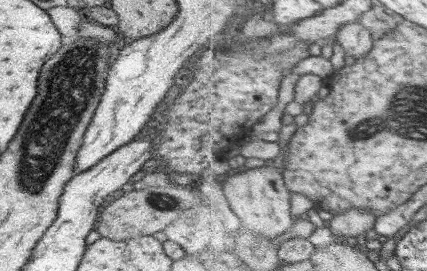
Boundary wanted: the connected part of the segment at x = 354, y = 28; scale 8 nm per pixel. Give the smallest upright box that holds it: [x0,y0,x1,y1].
[336,21,374,60]

